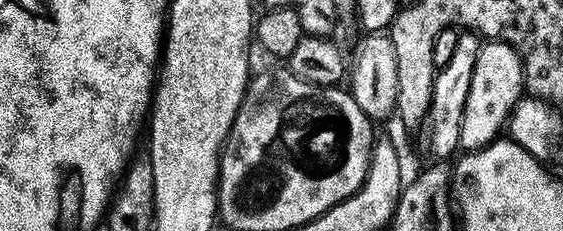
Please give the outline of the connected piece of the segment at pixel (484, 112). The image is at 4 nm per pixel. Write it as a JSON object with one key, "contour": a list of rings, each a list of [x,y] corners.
{"contour":[[[486,42],[478,49],[476,70],[472,70],[472,86],[468,86],[468,102],[464,106],[464,118],[460,126],[459,145],[473,150],[499,139],[498,132],[507,127],[511,112],[524,96],[522,57],[512,46]]]}

